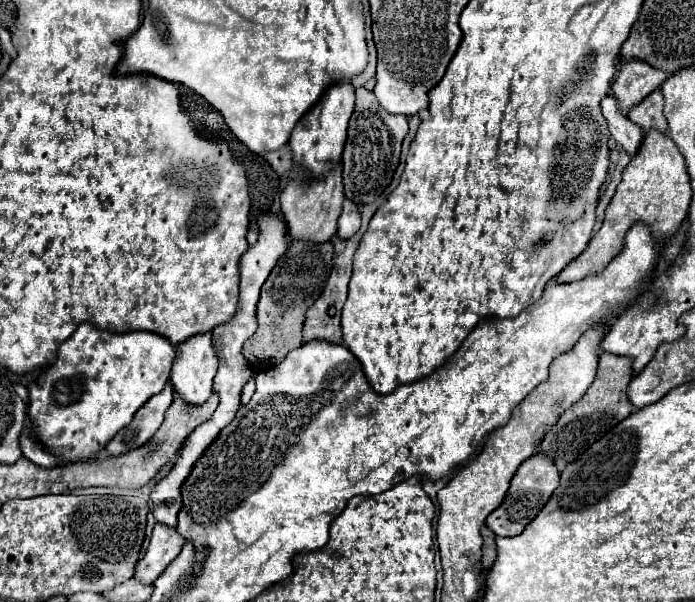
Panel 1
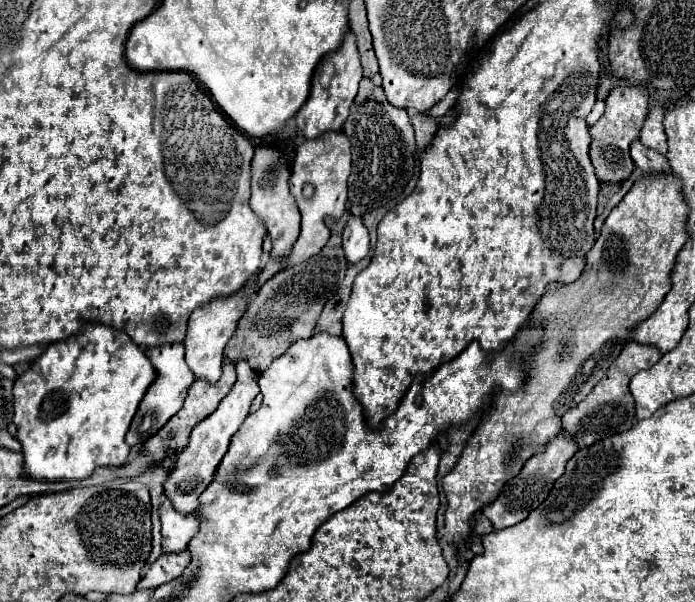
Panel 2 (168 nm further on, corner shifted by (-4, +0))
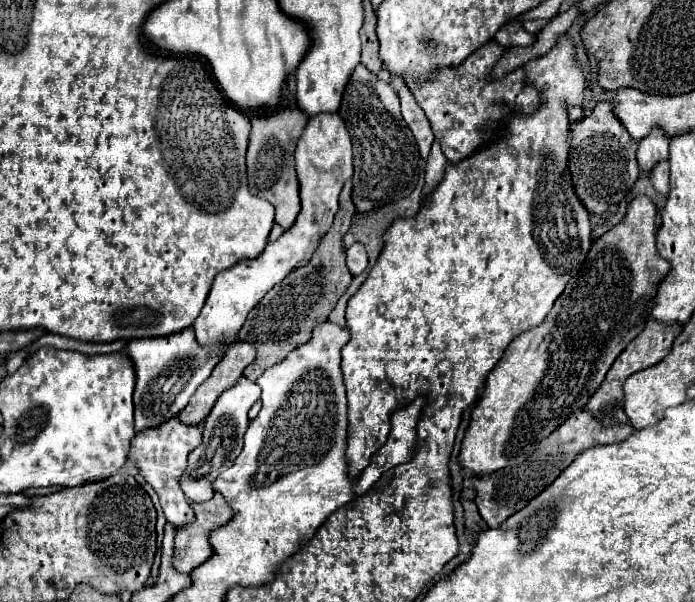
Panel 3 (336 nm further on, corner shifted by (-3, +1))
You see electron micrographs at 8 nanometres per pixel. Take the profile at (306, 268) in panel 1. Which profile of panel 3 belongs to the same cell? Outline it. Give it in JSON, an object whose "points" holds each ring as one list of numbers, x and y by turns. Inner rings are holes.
{"points":[[352,180,344,182,344,188,340,192,340,208,336,212,332,228,326,232,326,236,320,240,312,260,286,276,278,286,274,286,262,302,248,314,238,338,244,342,250,342,256,346,256,360,244,370,244,376,248,380,256,380,266,368,282,362,294,348,306,344,312,338,312,330,316,324,328,320,330,312,334,310,340,296,348,290,352,282,352,274,348,272,346,258,342,252,342,240,352,224,352,218,356,214,356,206,352,202]]}

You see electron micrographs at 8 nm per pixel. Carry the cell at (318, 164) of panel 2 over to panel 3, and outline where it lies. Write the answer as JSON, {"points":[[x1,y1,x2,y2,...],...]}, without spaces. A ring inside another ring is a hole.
{"points":[[338,114,312,116,296,142,294,156,302,210,294,226,284,230,284,234,276,242,268,242,258,258,238,262,236,266,232,266,232,270,224,270,224,274,216,276,204,310,194,322,194,332,200,346,226,350,238,336,238,330,242,328,248,312,292,270,310,262,320,238,332,226,334,214,338,210,338,194,342,190,342,184,352,176,352,142,344,120]]}

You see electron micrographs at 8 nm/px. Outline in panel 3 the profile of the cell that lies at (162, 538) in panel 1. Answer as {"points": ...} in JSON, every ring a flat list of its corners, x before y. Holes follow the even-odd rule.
{"points":[[170,418,162,426,140,430,132,438,132,444,130,444,128,460,140,470,140,474,146,478,146,482,158,492,166,520,172,522,174,528,182,526,184,522,192,522,192,518,194,518,190,502,184,496,184,492,180,490,178,482,180,482,182,472,188,466,188,454,202,442,202,430,204,430,204,422,200,422,196,426,188,426,188,424,180,422,180,418]]}

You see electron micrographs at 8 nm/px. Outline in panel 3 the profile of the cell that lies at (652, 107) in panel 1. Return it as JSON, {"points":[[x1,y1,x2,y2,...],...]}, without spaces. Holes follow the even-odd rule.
{"points":[[652,130,648,134,648,138,640,140,638,144,638,166,644,174,650,174,652,168,662,162,668,160,668,138,662,130]]}

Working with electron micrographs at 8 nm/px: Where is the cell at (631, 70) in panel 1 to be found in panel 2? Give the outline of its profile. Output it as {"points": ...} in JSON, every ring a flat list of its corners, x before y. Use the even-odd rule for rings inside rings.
{"points":[[643,85,613,89,609,93,605,115,591,127,591,133,593,133,591,159,597,171,597,177,601,181,619,183,631,175,635,165,629,157,629,145,639,137,639,129,643,127,647,111,649,111,649,93,647,93,647,87]]}

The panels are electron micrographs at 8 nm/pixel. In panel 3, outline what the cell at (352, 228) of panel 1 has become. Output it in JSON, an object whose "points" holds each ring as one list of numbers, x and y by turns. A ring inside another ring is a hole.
{"points":[[354,242,354,244,346,250,346,264,348,264,348,268,350,268,350,272,352,272,354,276,358,276,358,274,362,274,362,272,366,270,366,266,368,266,368,256,366,256,364,244]]}

